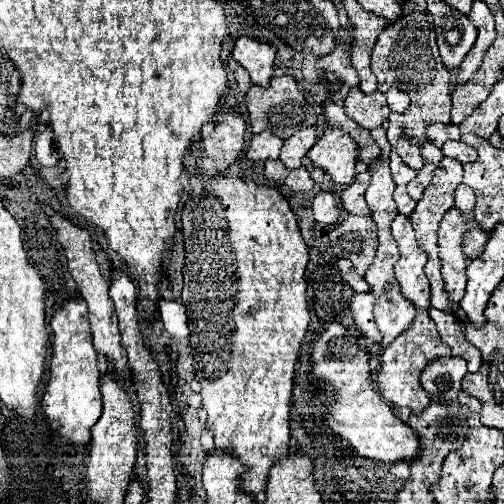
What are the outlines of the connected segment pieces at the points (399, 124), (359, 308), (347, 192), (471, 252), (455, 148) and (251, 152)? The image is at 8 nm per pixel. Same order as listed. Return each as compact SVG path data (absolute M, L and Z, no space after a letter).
M411 12L403 14L393 24L389 24L379 34L377 44L373 48L371 70L377 76L381 92L387 92L393 86L409 94L411 98L409 110L403 114L391 114L387 136L391 136L391 148L403 158L403 162L413 170L421 170L425 164L421 156L421 144L429 142L429 138L425 136L425 128L437 120L449 120L451 112L451 90L449 90L451 74L445 68L445 64L441 64L433 22L429 20L429 14Z
M365 292L365 294L355 294L351 300L351 310L355 316L355 322L361 330L363 336L381 342L381 332L373 320L373 304L377 302L377 298L373 296L373 292Z
M369 170L365 172L359 172L355 176L355 182L343 190L341 194L341 204L345 208L345 212L349 214L361 214L361 216L371 216L371 210L365 202L365 190L369 186L369 180L371 180L371 174Z
M473 228L469 232L469 236L465 238L465 246L463 246L463 252L469 260L475 260L477 256L481 256L483 252L483 246L485 246L485 240L487 240L487 234L479 228Z
M447 142L443 148L443 154L445 156L449 156L449 158L455 158L455 160L459 160L461 164L469 164L469 162L473 162L473 160L477 160L477 152L471 148L471 146L467 146L465 142Z
M261 132L257 136L253 136L251 146L247 150L247 158L253 162L265 162L265 160L277 160L281 146L285 140L277 138L273 132Z

